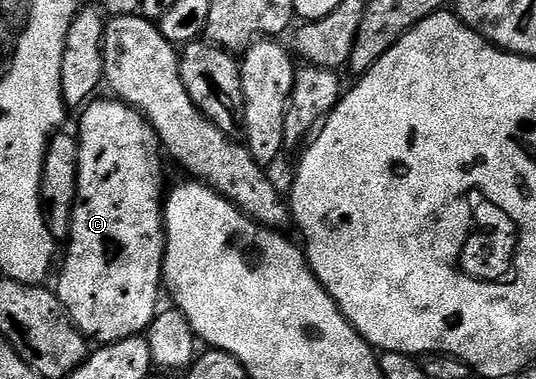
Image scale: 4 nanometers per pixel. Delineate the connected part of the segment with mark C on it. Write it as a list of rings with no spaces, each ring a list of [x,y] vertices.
[[[101,98],[93,99],[91,103],[79,113],[79,115],[81,114],[80,132],[78,131],[80,149],[78,150],[78,186],[76,187],[76,205],[72,211],[72,225],[70,226],[70,234],[66,241],[68,253],[64,256],[64,269],[60,272],[60,285],[55,285],[54,288],[56,295],[59,296],[60,301],[64,304],[64,309],[68,311],[68,316],[72,319],[73,324],[84,333],[89,341],[95,342],[97,345],[113,344],[114,342],[125,340],[131,336],[147,333],[148,328],[152,324],[152,319],[156,316],[158,311],[156,299],[159,298],[160,292],[162,296],[162,277],[164,275],[165,239],[162,201],[166,196],[166,187],[164,188],[164,164],[160,161],[160,156],[162,157],[162,145],[160,137],[157,136],[152,125],[145,120],[142,112],[138,112],[135,108],[131,108],[131,106],[125,104],[121,99],[100,99]]]

